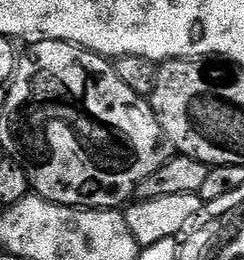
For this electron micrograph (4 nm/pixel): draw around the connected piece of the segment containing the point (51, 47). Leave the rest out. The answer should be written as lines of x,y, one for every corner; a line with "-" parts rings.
40,39
35,44
36,46
32,49
32,61
36,64
37,73
36,78
32,81
32,106
28,109
28,126
20,133
20,141
24,144
22,168
25,176
28,177
28,188
37,197
45,197
47,201
53,201
71,209
116,209
119,206
120,184
123,183
124,176
131,169
138,168
139,165
155,166
161,160
160,152
166,149
164,132
160,130
160,124
154,115
152,106
141,94
130,91
130,87
126,87
126,83
122,83
122,79
118,79
113,62
109,58
65,41

